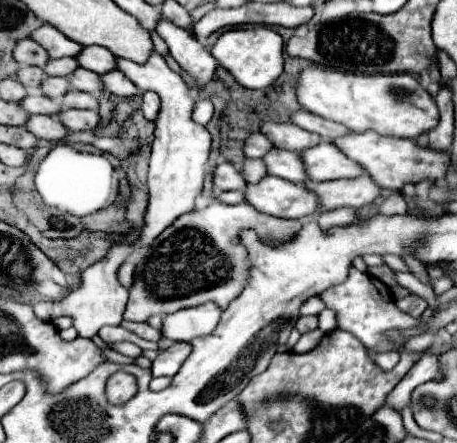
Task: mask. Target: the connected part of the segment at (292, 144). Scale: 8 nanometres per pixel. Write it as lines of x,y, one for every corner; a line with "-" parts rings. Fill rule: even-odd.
268,122
262,124
262,134
268,136
268,140
282,150
292,150
292,152
304,152
306,148
312,148
316,144
322,142
320,136
314,136
302,128
298,128
296,124
276,124
276,122

